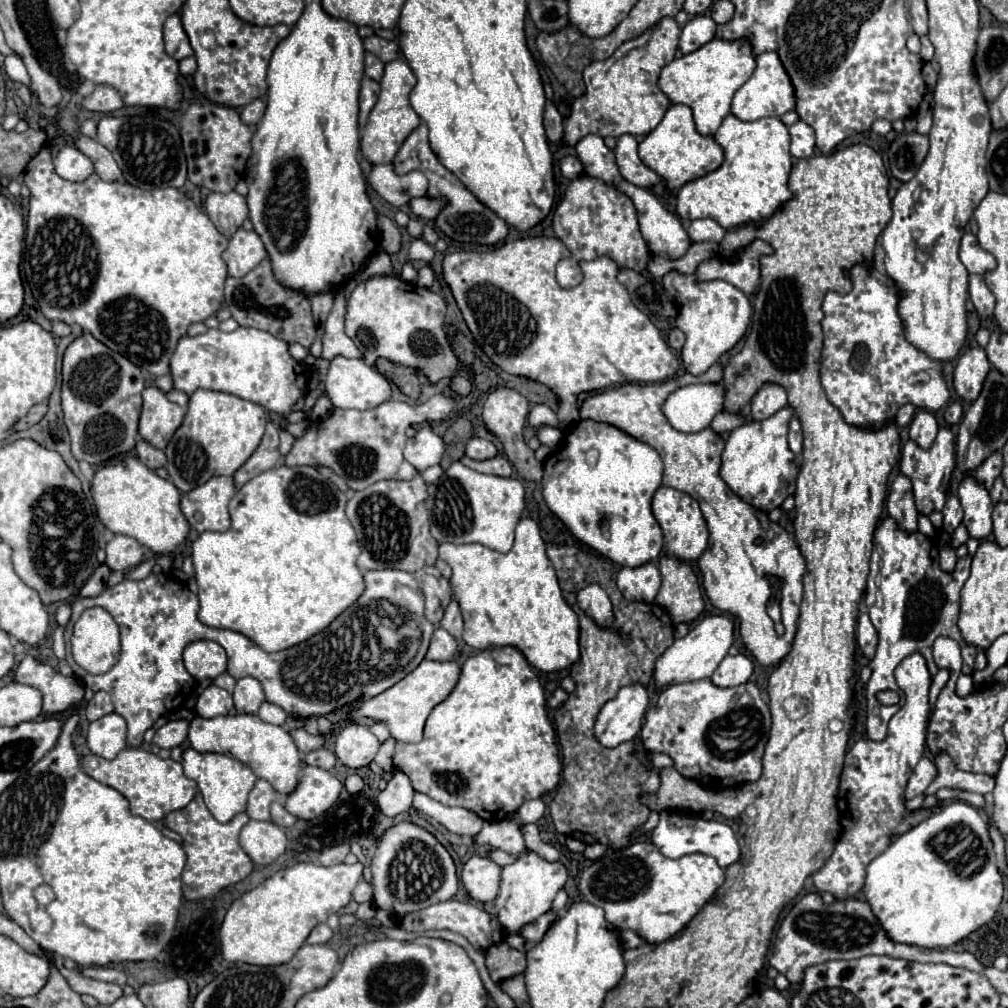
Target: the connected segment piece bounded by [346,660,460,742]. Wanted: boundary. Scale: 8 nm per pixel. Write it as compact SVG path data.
M422 660L422 664L416 670L412 670L406 678L402 678L392 688L384 690L378 696L362 698L354 706L350 706L346 712L346 724L358 724L360 720L384 722L394 740L420 742L428 714L436 704L440 704L452 692L452 688L458 682L458 676L460 676L460 666L456 662Z

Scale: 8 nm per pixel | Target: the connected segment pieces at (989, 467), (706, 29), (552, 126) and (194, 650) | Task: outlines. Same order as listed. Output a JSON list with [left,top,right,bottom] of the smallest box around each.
[[974,452,1002,490],[680,16,716,54],[544,100,564,146],[184,640,226,678]]

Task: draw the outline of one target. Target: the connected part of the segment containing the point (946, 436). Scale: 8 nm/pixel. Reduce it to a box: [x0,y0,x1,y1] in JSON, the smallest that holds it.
[900,426,956,516]

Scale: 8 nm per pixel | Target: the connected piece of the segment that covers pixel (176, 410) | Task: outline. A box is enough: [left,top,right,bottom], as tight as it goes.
[138,386,186,450]

